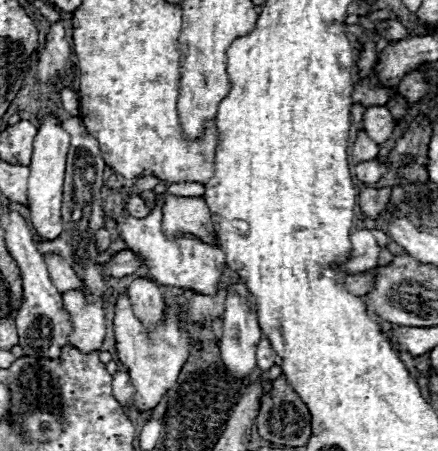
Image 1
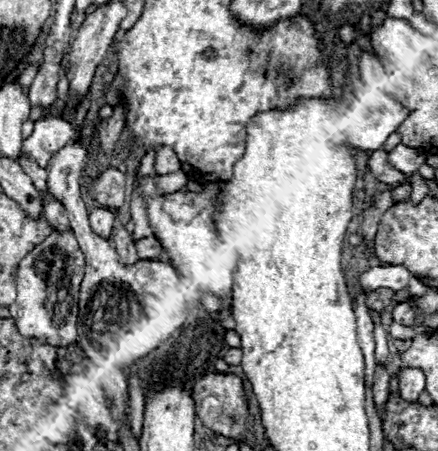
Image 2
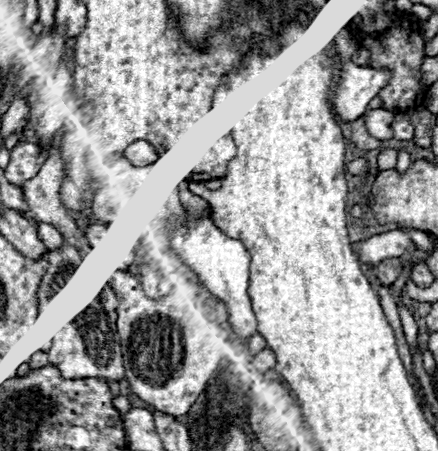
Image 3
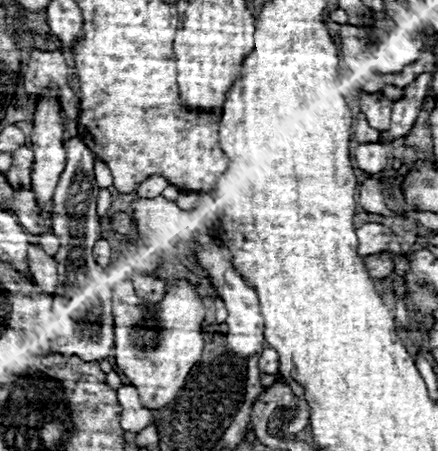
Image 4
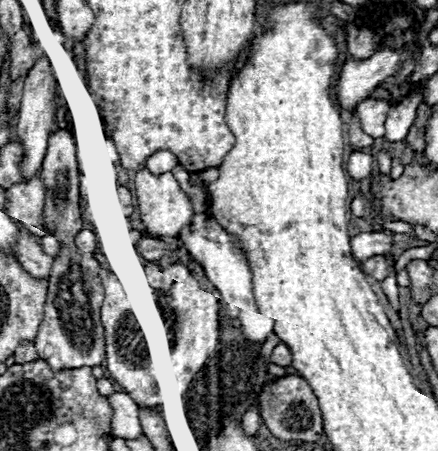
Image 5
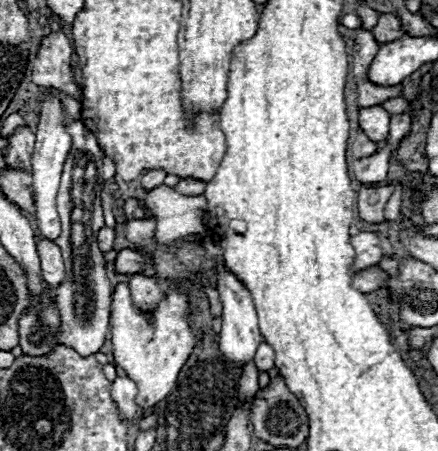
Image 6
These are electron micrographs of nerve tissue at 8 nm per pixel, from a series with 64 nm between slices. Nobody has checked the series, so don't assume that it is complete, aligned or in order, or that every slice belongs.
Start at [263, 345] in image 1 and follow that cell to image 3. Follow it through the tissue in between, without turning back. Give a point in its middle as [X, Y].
[266, 361]

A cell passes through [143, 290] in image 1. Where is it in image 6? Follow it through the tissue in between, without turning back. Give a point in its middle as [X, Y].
[146, 295]

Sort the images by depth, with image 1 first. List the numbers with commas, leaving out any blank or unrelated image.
1, 6, 4, 5, 3, 2

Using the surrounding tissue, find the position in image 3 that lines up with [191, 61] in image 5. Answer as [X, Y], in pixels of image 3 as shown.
[173, 53]

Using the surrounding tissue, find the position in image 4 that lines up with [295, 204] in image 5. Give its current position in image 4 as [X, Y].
[298, 199]

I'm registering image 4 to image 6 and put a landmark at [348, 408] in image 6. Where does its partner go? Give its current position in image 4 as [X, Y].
[352, 396]

